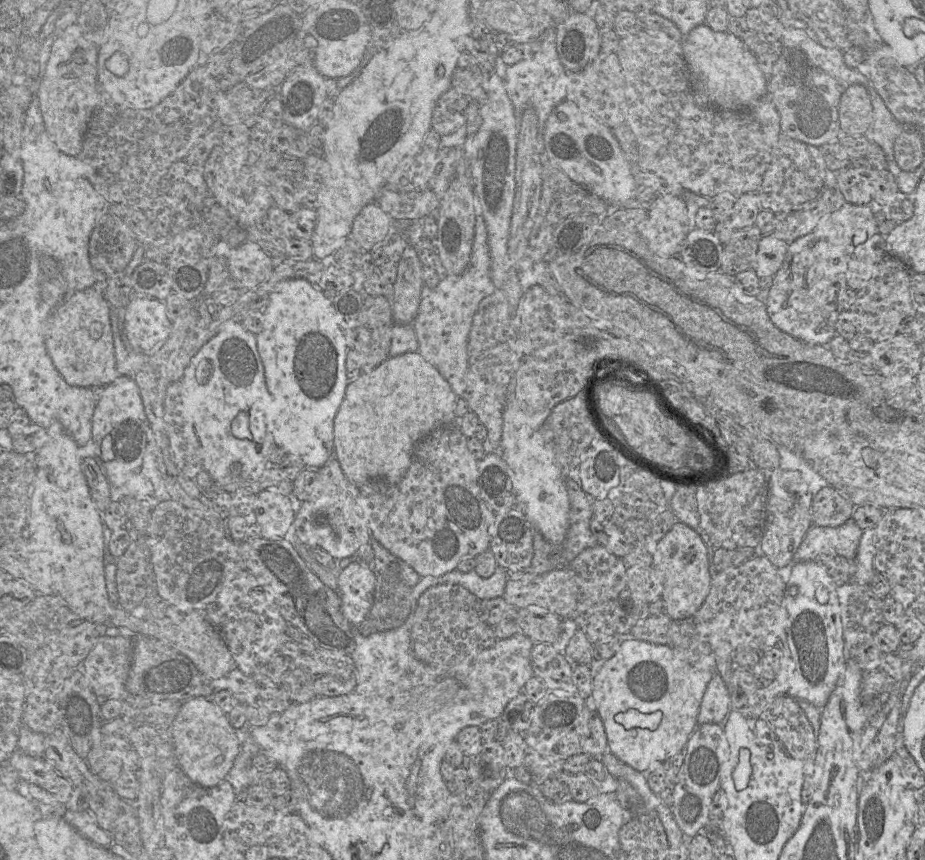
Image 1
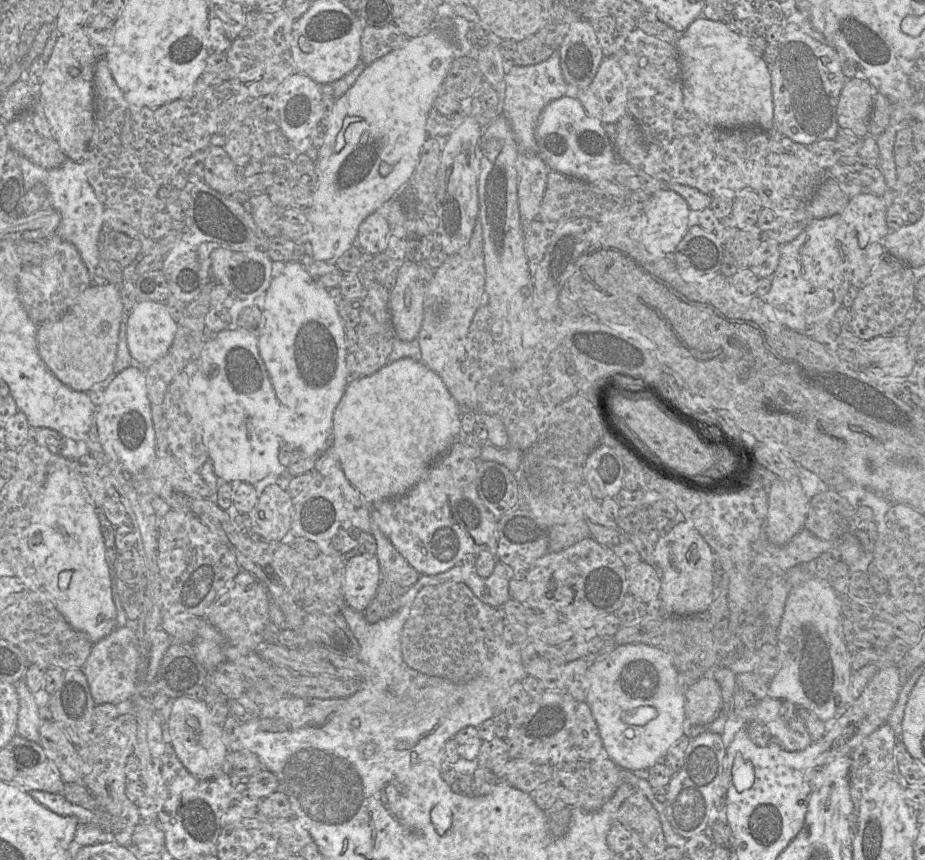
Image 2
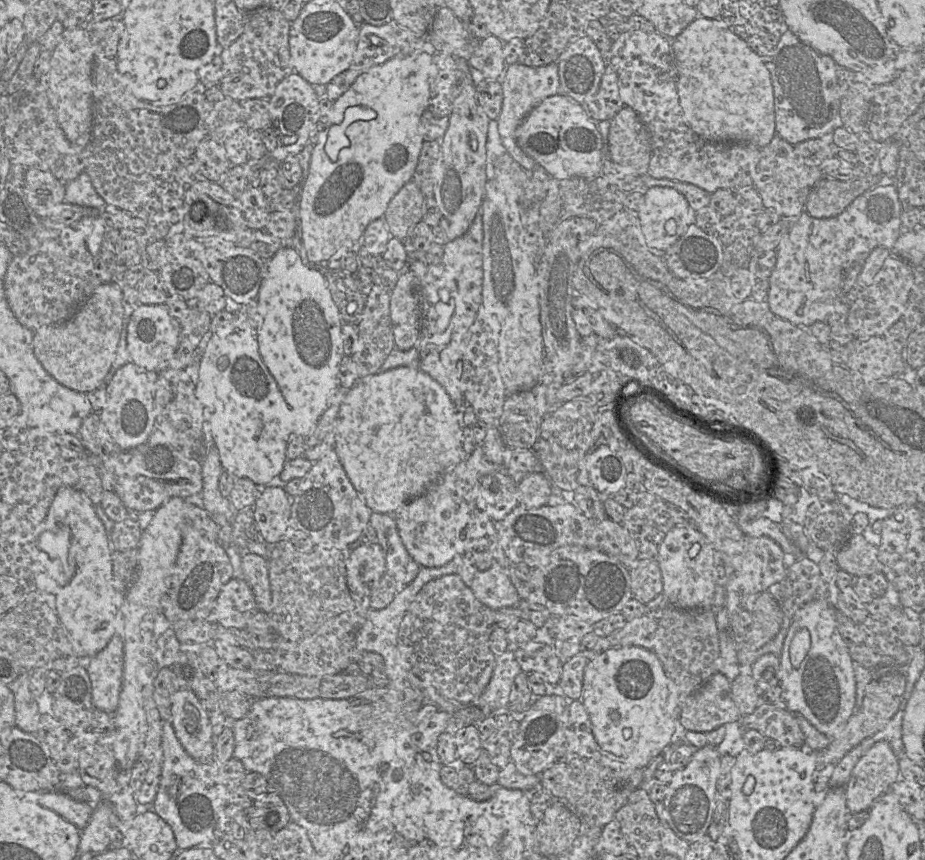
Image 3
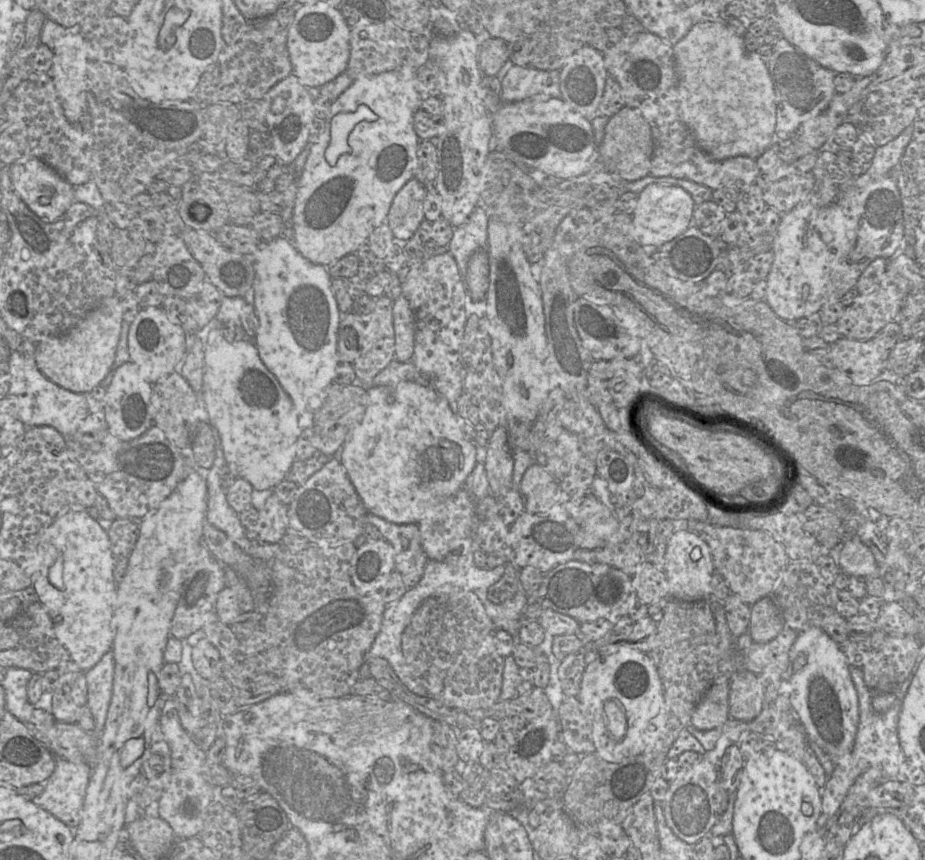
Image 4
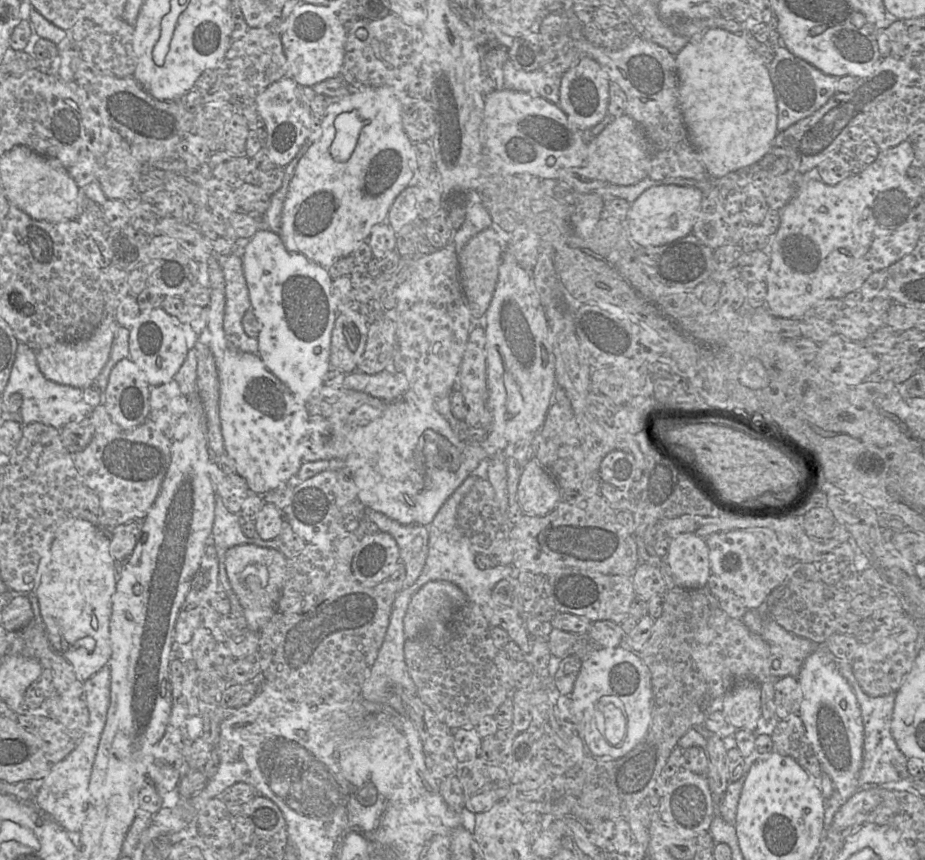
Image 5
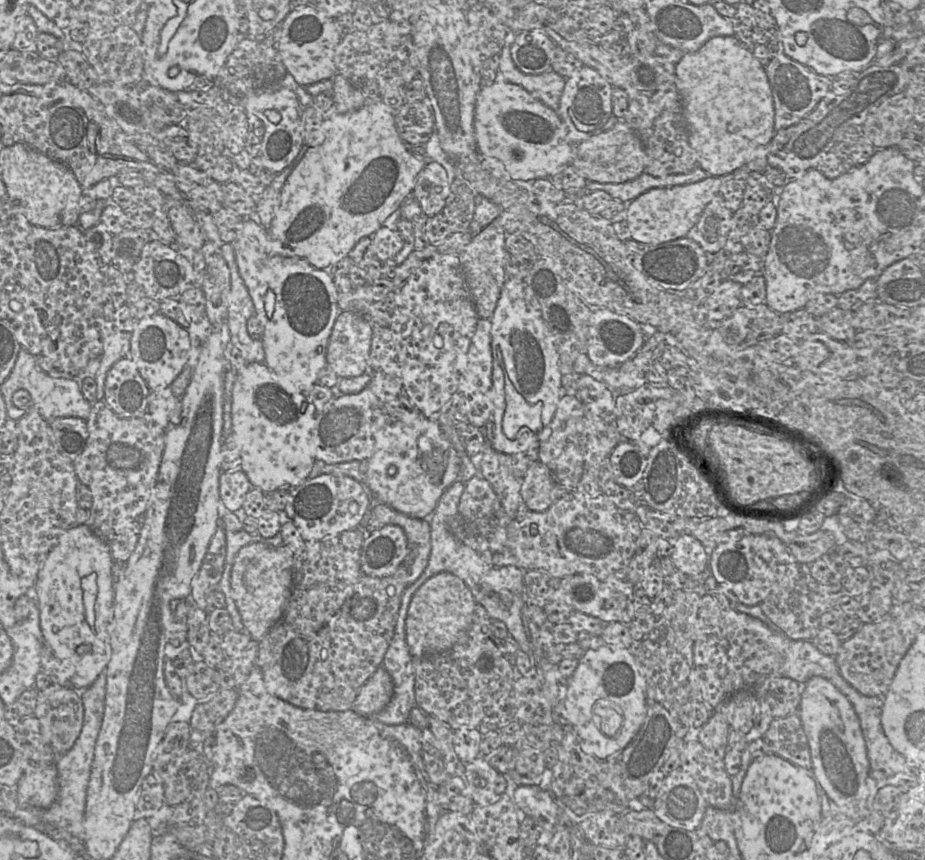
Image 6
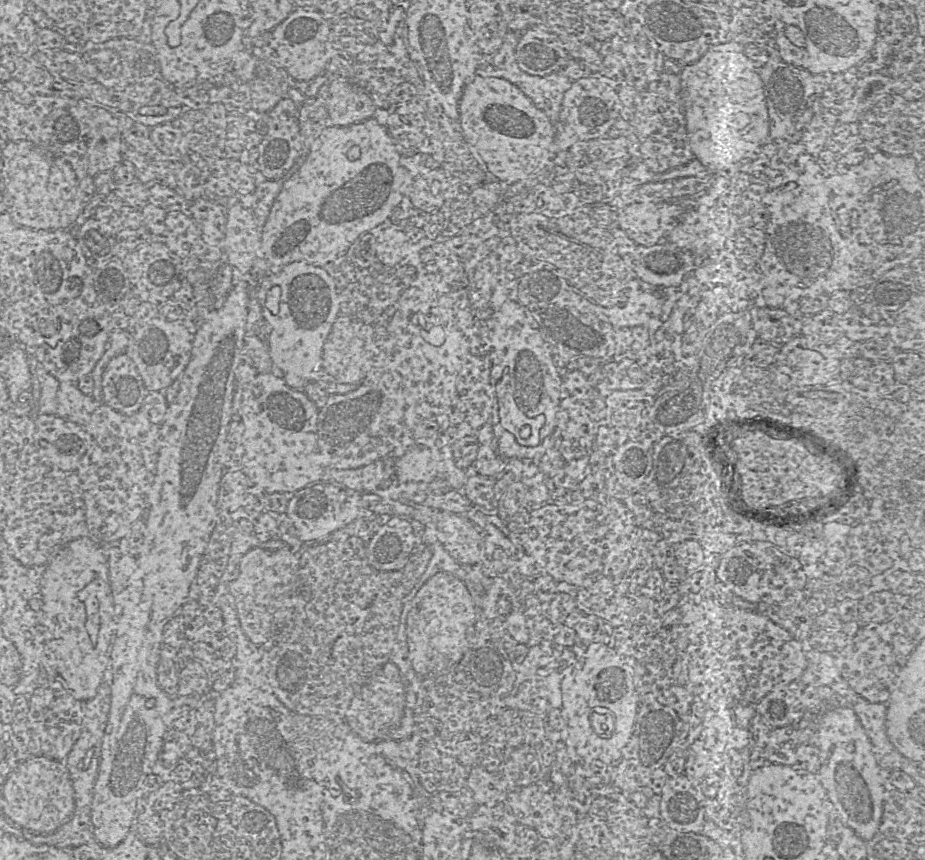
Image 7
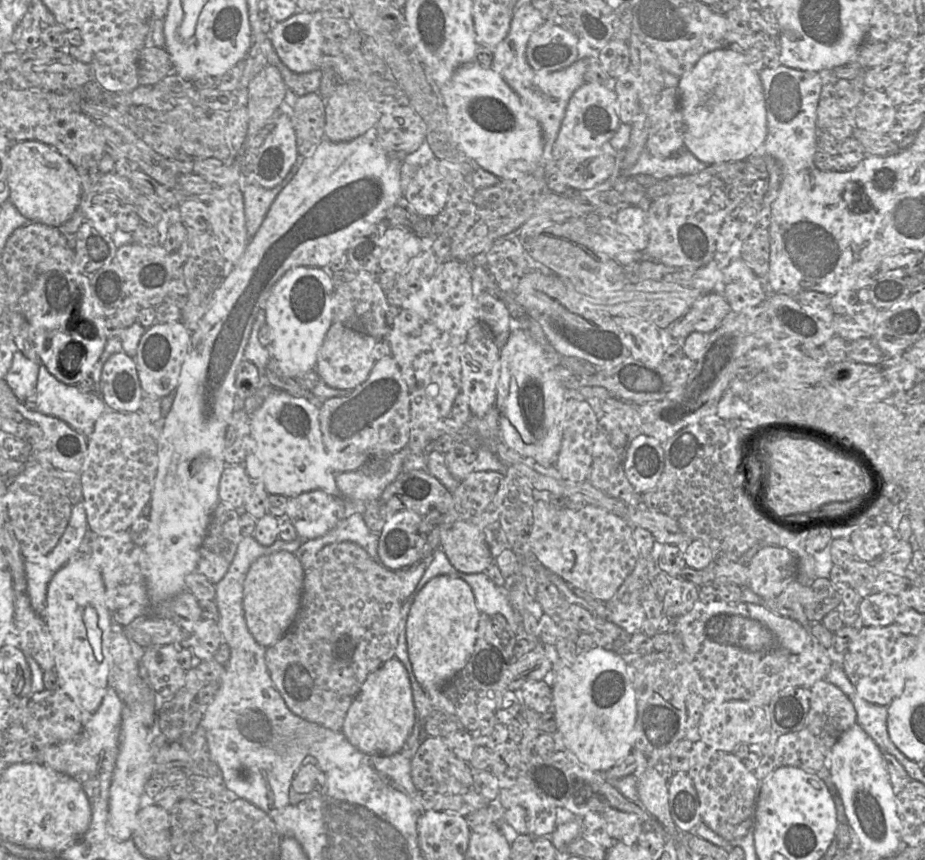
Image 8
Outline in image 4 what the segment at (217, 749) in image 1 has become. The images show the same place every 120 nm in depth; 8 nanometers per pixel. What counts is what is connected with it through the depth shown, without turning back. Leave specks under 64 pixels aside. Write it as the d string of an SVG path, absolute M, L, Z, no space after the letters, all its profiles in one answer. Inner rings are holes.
M200 629L187 639L181 640L182 659L178 664L183 681L175 694L178 700L179 721L183 729L193 738L206 725L206 721L202 716L202 703L197 696L192 679L192 672L197 672L192 662L192 648L205 637L203 629Z

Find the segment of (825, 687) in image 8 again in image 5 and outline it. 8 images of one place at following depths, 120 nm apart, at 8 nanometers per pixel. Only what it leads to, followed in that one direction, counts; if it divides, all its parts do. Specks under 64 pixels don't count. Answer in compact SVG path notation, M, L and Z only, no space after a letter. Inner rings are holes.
M798 715L783 720L776 718L774 724L765 723L760 718L760 726L755 734L768 734L773 742L773 751L793 758L809 773L815 783L820 781L822 769Z

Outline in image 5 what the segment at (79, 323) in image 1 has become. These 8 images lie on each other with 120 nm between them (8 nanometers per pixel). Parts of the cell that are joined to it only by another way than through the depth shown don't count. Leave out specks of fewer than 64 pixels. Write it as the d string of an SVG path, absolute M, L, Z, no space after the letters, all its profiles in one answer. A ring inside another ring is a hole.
M107 315L87 337L70 342L60 342L36 351L37 365L42 374L58 384L83 389L96 380L106 365L116 329L115 315Z

